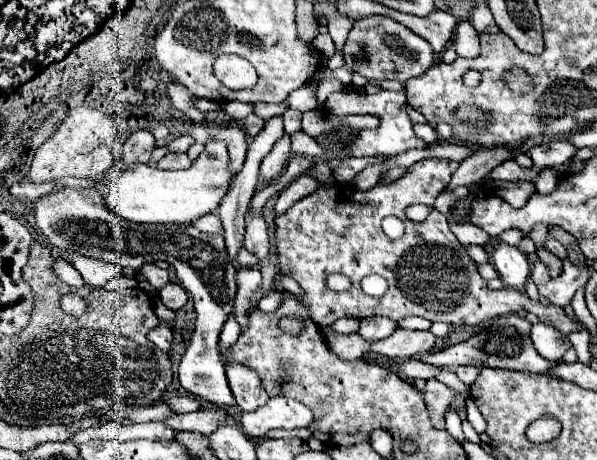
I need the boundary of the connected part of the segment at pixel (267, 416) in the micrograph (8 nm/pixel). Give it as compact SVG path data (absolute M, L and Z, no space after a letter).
M274 396L254 412L244 412L240 422L250 438L264 438L272 428L308 428L312 424L312 412L286 396Z

